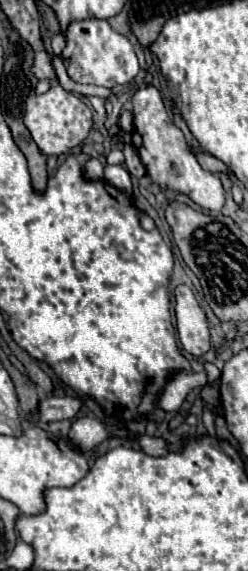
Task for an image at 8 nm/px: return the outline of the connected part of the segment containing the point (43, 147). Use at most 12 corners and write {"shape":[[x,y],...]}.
{"shape":[[53,82],[23,122],[45,156],[77,148],[93,126],[79,96]]}

